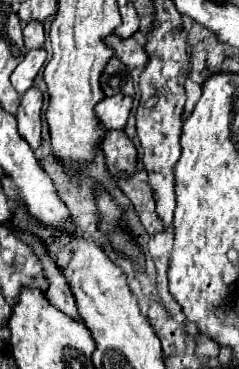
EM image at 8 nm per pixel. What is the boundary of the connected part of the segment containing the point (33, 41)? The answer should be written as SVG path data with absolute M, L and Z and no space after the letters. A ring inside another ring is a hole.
M32 20L24 26L24 44L26 44L26 48L42 48L44 46L42 22Z

